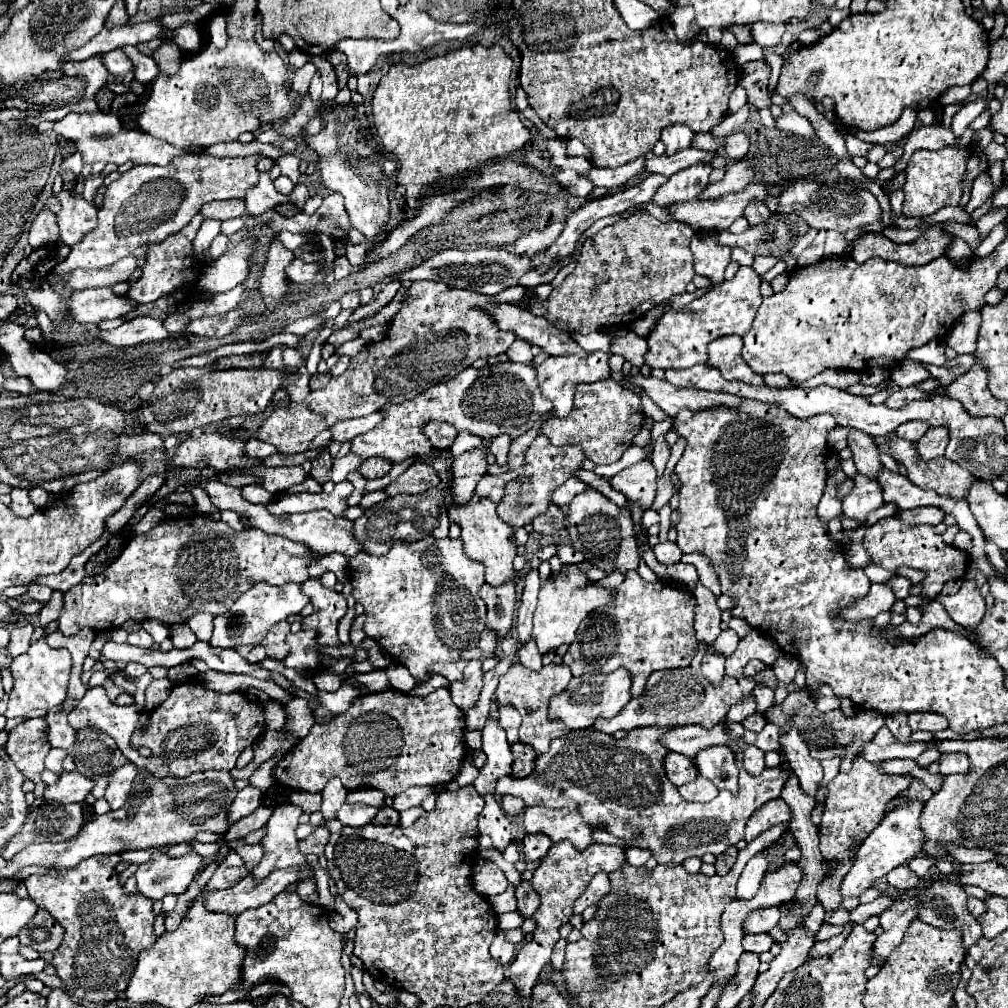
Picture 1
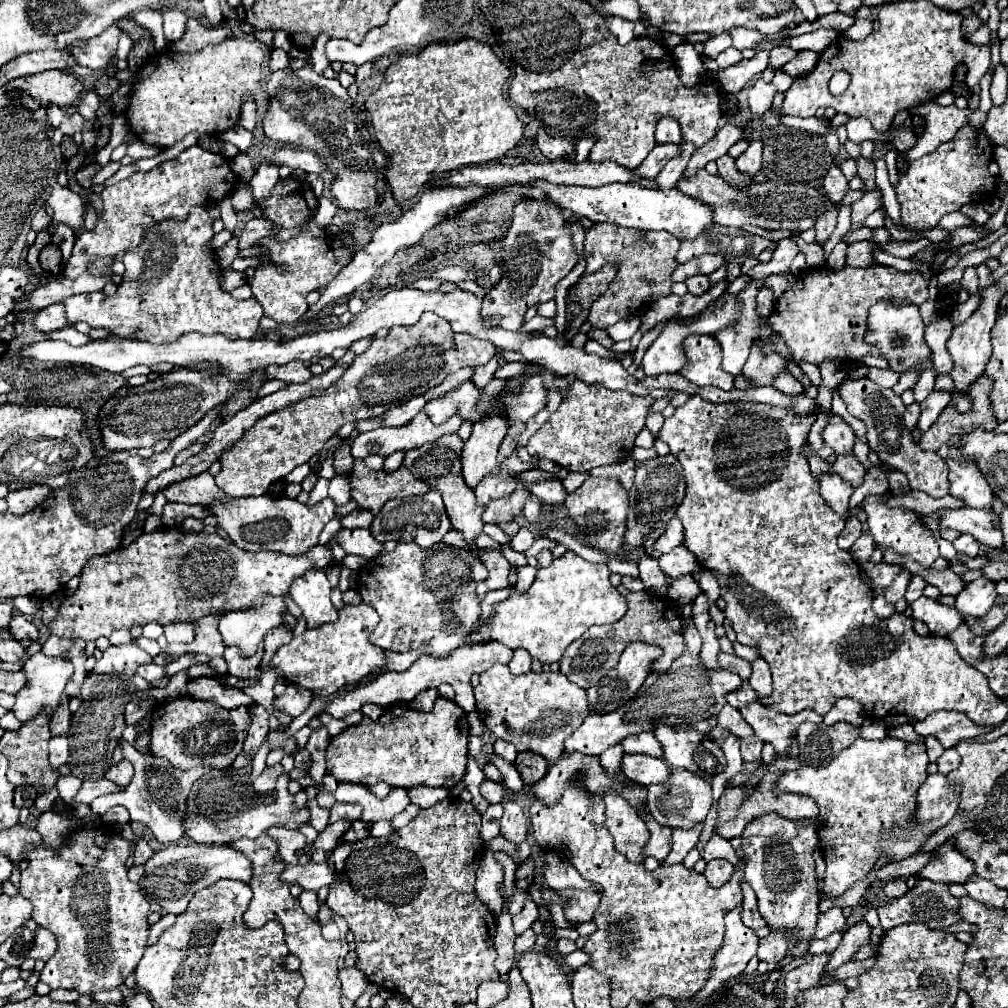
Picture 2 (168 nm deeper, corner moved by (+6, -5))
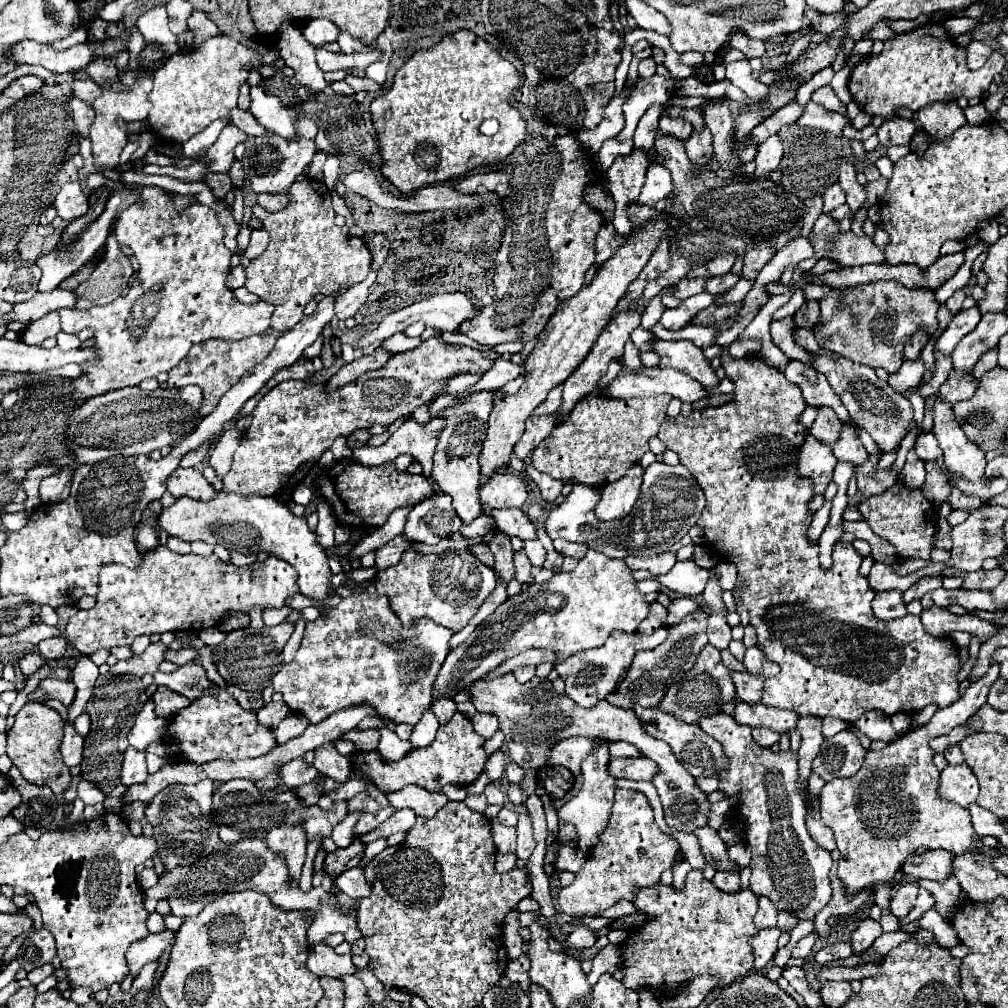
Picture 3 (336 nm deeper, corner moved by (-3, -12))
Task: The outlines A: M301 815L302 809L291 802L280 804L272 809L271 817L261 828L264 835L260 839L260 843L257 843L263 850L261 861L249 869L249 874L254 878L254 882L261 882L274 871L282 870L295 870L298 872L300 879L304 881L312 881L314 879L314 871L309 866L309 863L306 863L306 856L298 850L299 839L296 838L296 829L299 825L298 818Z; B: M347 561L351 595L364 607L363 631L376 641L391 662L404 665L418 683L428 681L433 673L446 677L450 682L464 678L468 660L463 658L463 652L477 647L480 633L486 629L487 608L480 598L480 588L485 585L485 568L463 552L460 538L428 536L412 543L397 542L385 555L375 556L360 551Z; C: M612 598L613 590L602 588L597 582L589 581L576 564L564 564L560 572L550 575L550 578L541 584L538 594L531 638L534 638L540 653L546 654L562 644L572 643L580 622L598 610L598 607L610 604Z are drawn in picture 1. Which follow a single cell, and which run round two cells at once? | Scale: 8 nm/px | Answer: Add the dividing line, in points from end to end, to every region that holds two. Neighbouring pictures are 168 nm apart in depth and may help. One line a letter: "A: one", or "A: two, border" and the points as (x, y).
A: one
B: one
C: one

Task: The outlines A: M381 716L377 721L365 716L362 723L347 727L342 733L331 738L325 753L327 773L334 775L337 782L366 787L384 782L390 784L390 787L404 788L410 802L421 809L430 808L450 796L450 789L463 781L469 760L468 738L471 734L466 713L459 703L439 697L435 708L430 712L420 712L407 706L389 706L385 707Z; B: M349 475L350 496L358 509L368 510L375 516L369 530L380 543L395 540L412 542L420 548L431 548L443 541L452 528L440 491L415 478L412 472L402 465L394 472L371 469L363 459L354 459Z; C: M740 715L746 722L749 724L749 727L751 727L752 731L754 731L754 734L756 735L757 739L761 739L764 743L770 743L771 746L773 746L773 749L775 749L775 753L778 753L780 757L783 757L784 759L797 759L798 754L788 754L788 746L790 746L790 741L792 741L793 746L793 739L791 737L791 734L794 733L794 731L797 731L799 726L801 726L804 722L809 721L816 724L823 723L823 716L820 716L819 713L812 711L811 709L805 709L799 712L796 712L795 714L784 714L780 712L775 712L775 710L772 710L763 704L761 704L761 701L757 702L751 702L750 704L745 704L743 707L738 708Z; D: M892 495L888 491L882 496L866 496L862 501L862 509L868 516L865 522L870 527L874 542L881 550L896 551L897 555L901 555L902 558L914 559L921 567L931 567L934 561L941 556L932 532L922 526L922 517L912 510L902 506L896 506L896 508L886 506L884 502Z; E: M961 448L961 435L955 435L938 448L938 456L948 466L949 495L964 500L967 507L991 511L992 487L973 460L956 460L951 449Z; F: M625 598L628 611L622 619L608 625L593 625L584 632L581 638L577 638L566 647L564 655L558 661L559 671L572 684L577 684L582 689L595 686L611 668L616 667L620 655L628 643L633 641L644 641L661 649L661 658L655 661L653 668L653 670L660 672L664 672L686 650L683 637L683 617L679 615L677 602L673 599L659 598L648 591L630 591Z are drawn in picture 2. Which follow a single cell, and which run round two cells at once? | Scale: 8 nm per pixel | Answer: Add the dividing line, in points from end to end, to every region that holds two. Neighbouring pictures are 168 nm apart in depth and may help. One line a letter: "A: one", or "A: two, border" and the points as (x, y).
A: two, border (406, 789), (418, 783), (432, 787), (442, 786), (449, 789)
B: two, border (430, 489), (421, 494), (390, 499), (375, 517)
C: one
D: one
E: one
F: one

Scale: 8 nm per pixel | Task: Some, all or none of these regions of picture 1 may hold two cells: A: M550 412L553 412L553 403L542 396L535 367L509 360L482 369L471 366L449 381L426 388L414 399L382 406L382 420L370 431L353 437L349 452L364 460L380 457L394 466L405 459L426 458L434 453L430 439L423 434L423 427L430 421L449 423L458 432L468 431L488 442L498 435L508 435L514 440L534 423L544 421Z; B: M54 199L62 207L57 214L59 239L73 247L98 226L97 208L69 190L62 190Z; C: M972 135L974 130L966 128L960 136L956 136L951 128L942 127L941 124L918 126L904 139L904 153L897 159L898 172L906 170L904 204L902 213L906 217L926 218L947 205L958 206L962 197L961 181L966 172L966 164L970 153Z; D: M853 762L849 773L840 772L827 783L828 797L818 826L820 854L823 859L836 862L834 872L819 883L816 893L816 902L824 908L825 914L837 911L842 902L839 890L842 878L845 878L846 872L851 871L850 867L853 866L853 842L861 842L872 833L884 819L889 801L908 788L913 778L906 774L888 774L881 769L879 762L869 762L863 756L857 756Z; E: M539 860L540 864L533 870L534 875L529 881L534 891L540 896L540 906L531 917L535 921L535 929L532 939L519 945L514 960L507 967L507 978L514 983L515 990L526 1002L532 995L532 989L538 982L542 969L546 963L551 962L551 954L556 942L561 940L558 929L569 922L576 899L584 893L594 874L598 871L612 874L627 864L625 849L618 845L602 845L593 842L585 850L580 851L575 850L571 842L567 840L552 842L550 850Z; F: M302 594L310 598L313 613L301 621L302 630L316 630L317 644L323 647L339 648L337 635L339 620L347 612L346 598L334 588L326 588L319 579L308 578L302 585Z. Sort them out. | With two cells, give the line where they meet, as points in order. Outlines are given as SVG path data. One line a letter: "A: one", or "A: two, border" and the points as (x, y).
A: one
B: one
C: two, border (969, 147), (942, 146), (935, 150), (917, 149), (909, 157), (905, 169)
D: one
E: one
F: one

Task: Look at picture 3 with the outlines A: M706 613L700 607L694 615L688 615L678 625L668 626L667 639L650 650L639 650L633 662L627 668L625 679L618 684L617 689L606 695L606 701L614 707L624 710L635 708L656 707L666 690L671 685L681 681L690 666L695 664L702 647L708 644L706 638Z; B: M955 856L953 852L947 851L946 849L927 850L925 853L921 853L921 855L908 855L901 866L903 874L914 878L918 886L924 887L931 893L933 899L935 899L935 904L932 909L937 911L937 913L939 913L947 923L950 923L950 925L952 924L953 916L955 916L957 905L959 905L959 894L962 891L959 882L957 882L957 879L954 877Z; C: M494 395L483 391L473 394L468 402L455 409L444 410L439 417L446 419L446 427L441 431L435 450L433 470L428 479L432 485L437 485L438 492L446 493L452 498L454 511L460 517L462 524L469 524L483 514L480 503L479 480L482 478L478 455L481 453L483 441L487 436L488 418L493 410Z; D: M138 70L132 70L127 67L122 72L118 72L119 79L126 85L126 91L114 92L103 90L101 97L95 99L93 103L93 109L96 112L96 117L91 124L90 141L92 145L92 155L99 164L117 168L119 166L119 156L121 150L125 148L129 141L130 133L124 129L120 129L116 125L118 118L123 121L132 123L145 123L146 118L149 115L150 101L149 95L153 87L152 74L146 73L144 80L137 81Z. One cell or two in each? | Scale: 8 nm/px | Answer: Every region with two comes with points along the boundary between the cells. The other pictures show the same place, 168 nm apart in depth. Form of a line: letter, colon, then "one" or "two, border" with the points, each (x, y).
A: one
B: two, border (953, 876), (944, 881), (926, 878), (921, 878), (917, 881)
C: one
D: one

